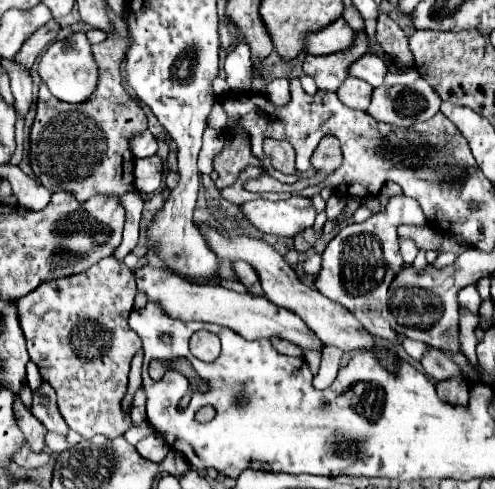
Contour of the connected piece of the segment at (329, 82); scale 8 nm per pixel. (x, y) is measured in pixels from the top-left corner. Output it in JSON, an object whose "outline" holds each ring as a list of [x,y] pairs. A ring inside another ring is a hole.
{"outline":[[[356,32],[354,44],[346,52],[336,52],[330,56],[312,56],[306,54],[304,72],[312,76],[320,90],[338,90],[338,86],[346,80],[348,66],[358,60],[368,50],[368,40],[364,32]]]}

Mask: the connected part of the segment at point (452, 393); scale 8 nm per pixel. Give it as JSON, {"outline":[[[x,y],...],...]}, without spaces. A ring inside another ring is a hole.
{"outline":[[[462,376],[438,382],[436,384],[436,392],[448,404],[468,406],[468,384],[466,384],[466,380]]]}

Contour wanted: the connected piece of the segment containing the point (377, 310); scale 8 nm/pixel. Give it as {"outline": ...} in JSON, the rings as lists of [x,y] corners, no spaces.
{"outline":[[[394,196],[388,200],[384,212],[370,216],[362,224],[344,226],[326,246],[322,254],[322,270],[316,278],[320,294],[346,306],[370,334],[386,338],[394,344],[398,344],[400,338],[388,323],[388,288],[394,276],[406,266],[402,264],[402,256],[398,252],[396,230],[400,224],[426,224],[420,204],[408,196]]]}

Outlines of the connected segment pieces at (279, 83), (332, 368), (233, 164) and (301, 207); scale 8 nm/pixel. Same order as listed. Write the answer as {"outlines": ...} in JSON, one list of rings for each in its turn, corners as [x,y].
{"outlines":[[[[275,78],[267,85],[266,94],[274,104],[286,104],[290,100],[289,80]]],[[[329,345],[325,346],[323,350],[323,357],[321,358],[320,368],[318,374],[313,378],[313,386],[316,388],[328,388],[334,382],[337,377],[340,360],[344,352],[338,349],[327,349],[337,348]]],[[[240,130],[234,134],[226,134],[224,150],[214,158],[214,170],[220,174],[220,178],[216,180],[216,188],[232,186],[238,180],[240,172],[252,164],[254,154],[250,150],[250,142],[246,140],[246,136]]],[[[290,196],[288,200],[250,200],[240,204],[242,216],[266,234],[294,236],[302,228],[310,228],[316,218],[312,202],[304,196]]]]}

